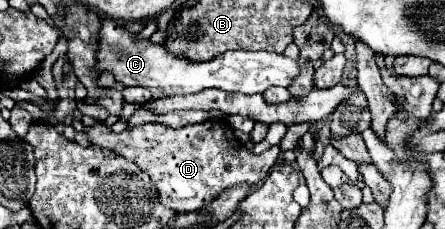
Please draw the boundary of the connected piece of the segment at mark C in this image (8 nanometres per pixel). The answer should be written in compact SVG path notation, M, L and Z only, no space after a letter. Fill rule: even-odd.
M102 20L98 66L100 72L110 70L116 76L116 80L122 82L124 86L160 88L166 94L194 94L204 88L220 88L226 92L242 92L242 94L262 94L270 86L290 86L292 80L300 74L298 60L290 60L274 52L234 50L234 52L224 52L222 56L210 62L192 64L190 60L166 52L164 46L152 46L148 40L136 40L136 38L132 40L132 38L134 34L124 30L120 24L112 20Z

